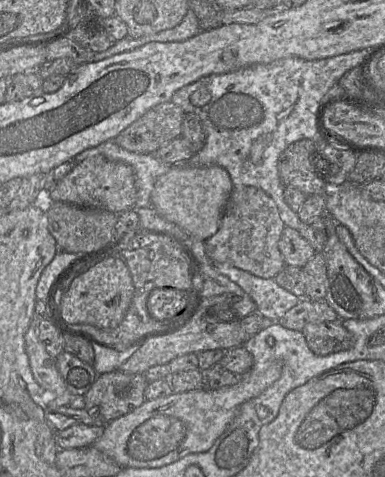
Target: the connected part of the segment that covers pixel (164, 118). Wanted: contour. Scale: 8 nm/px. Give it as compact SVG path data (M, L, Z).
M172 102L149 109L115 139L121 148L135 153L155 154L158 149L181 137L185 112Z

